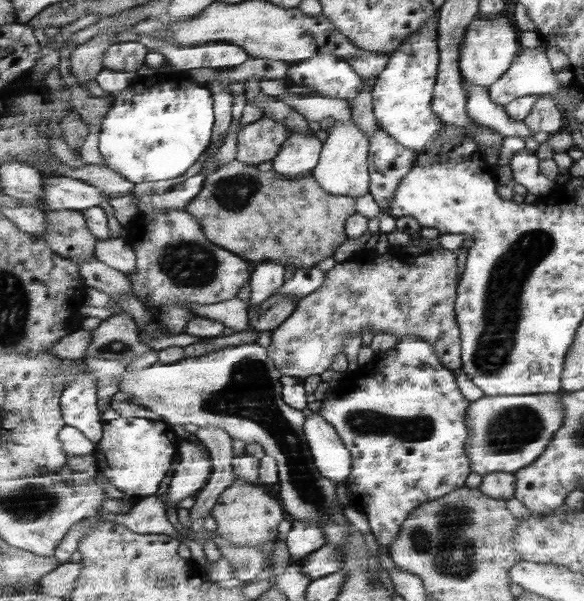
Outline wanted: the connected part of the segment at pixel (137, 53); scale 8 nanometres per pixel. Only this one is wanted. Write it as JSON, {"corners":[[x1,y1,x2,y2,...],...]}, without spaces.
{"corners":[[124,38,114,44,104,55,104,68,116,72,134,72,146,65,148,48,140,42]]}

